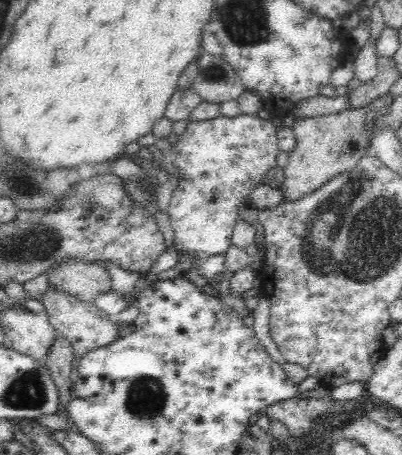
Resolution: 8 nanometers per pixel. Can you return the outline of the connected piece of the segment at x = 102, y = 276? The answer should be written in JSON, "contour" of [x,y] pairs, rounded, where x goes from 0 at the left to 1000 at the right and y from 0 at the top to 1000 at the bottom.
{"contour":[[[169,571],[132,589],[114,602],[114,624],[129,637],[221,666],[231,666],[236,653],[279,633],[279,618],[261,585],[197,571]]]}

